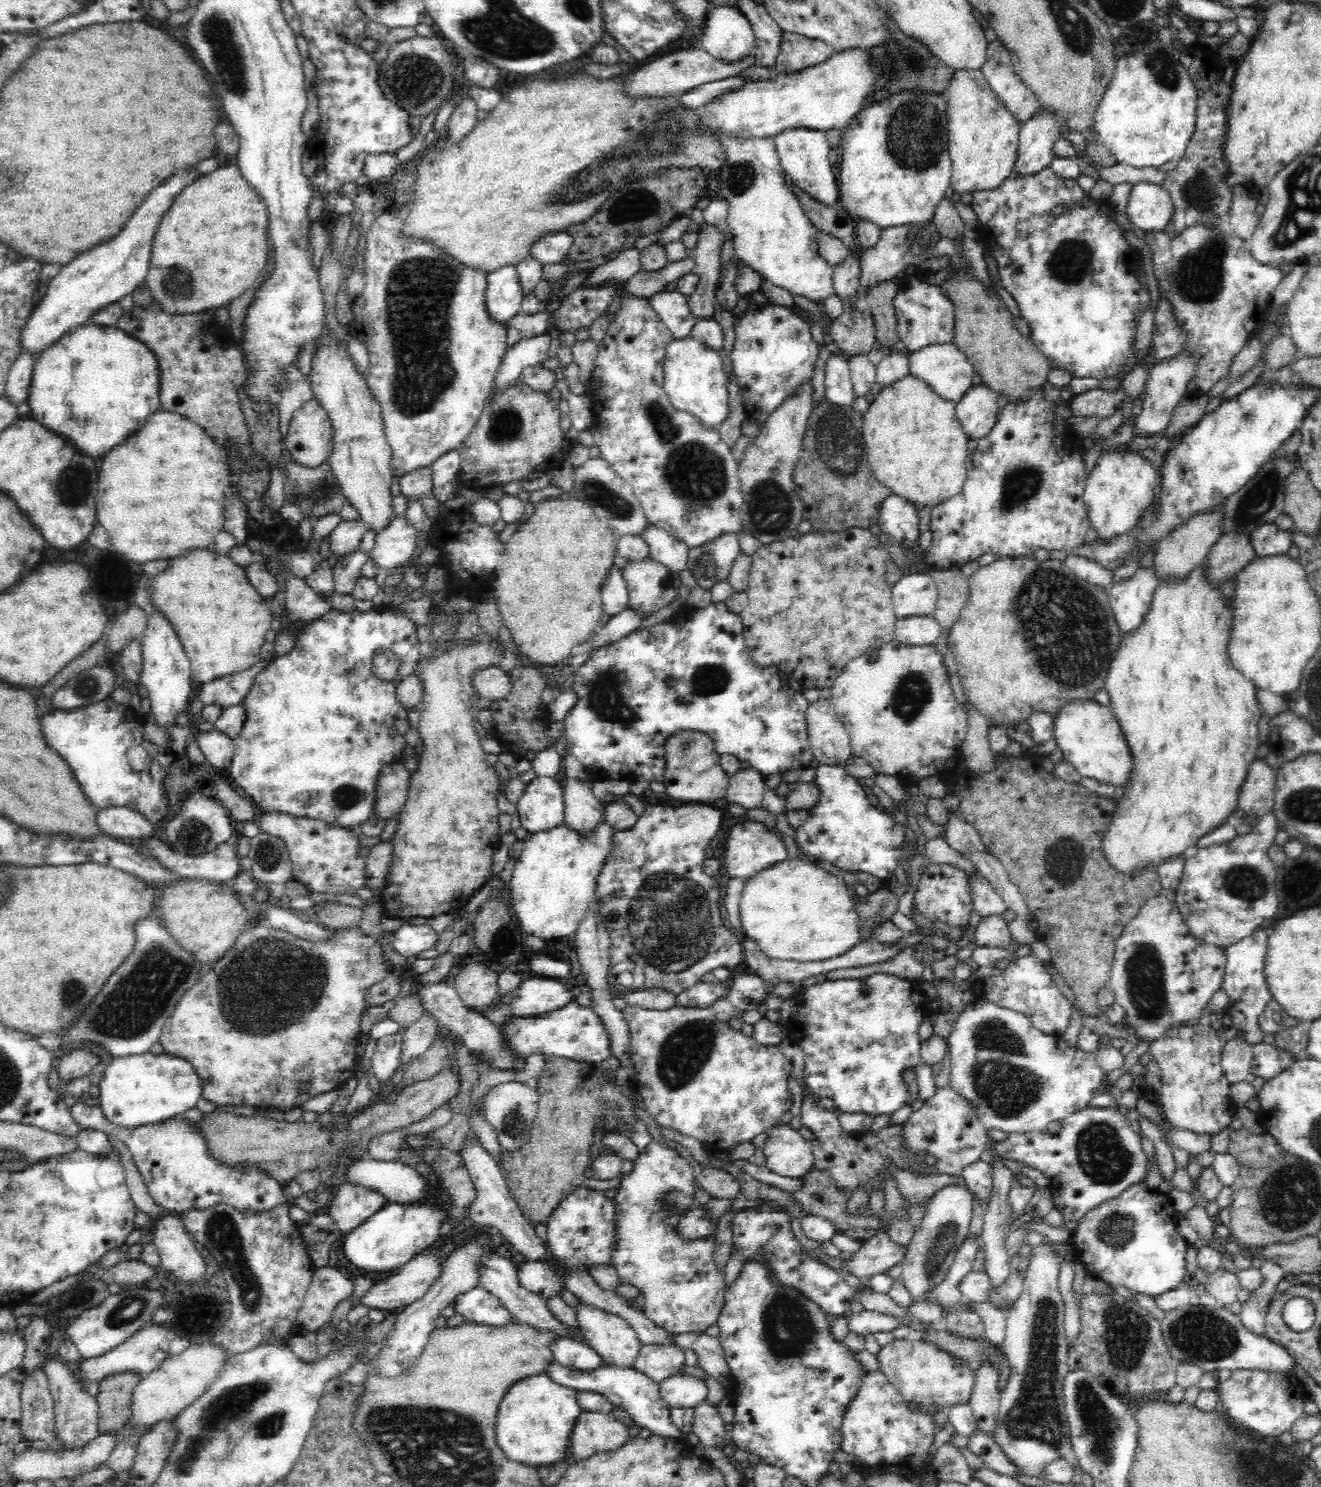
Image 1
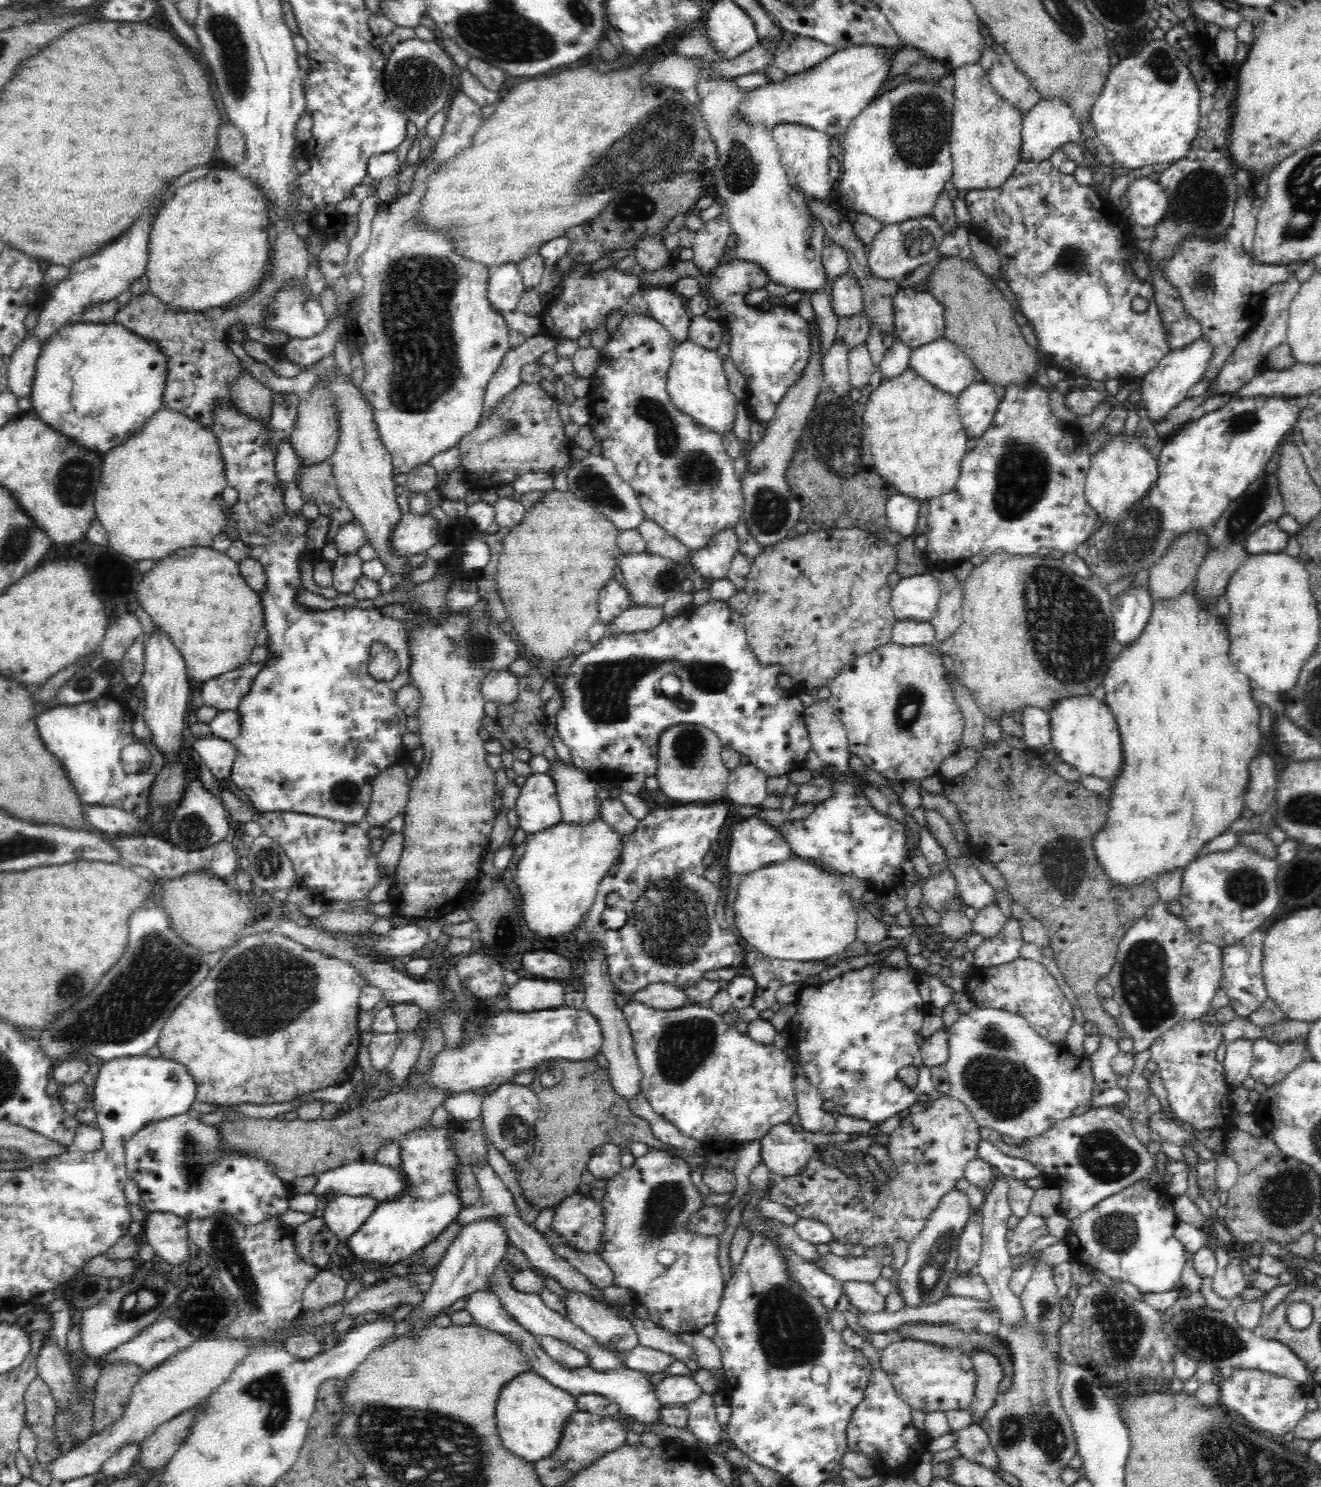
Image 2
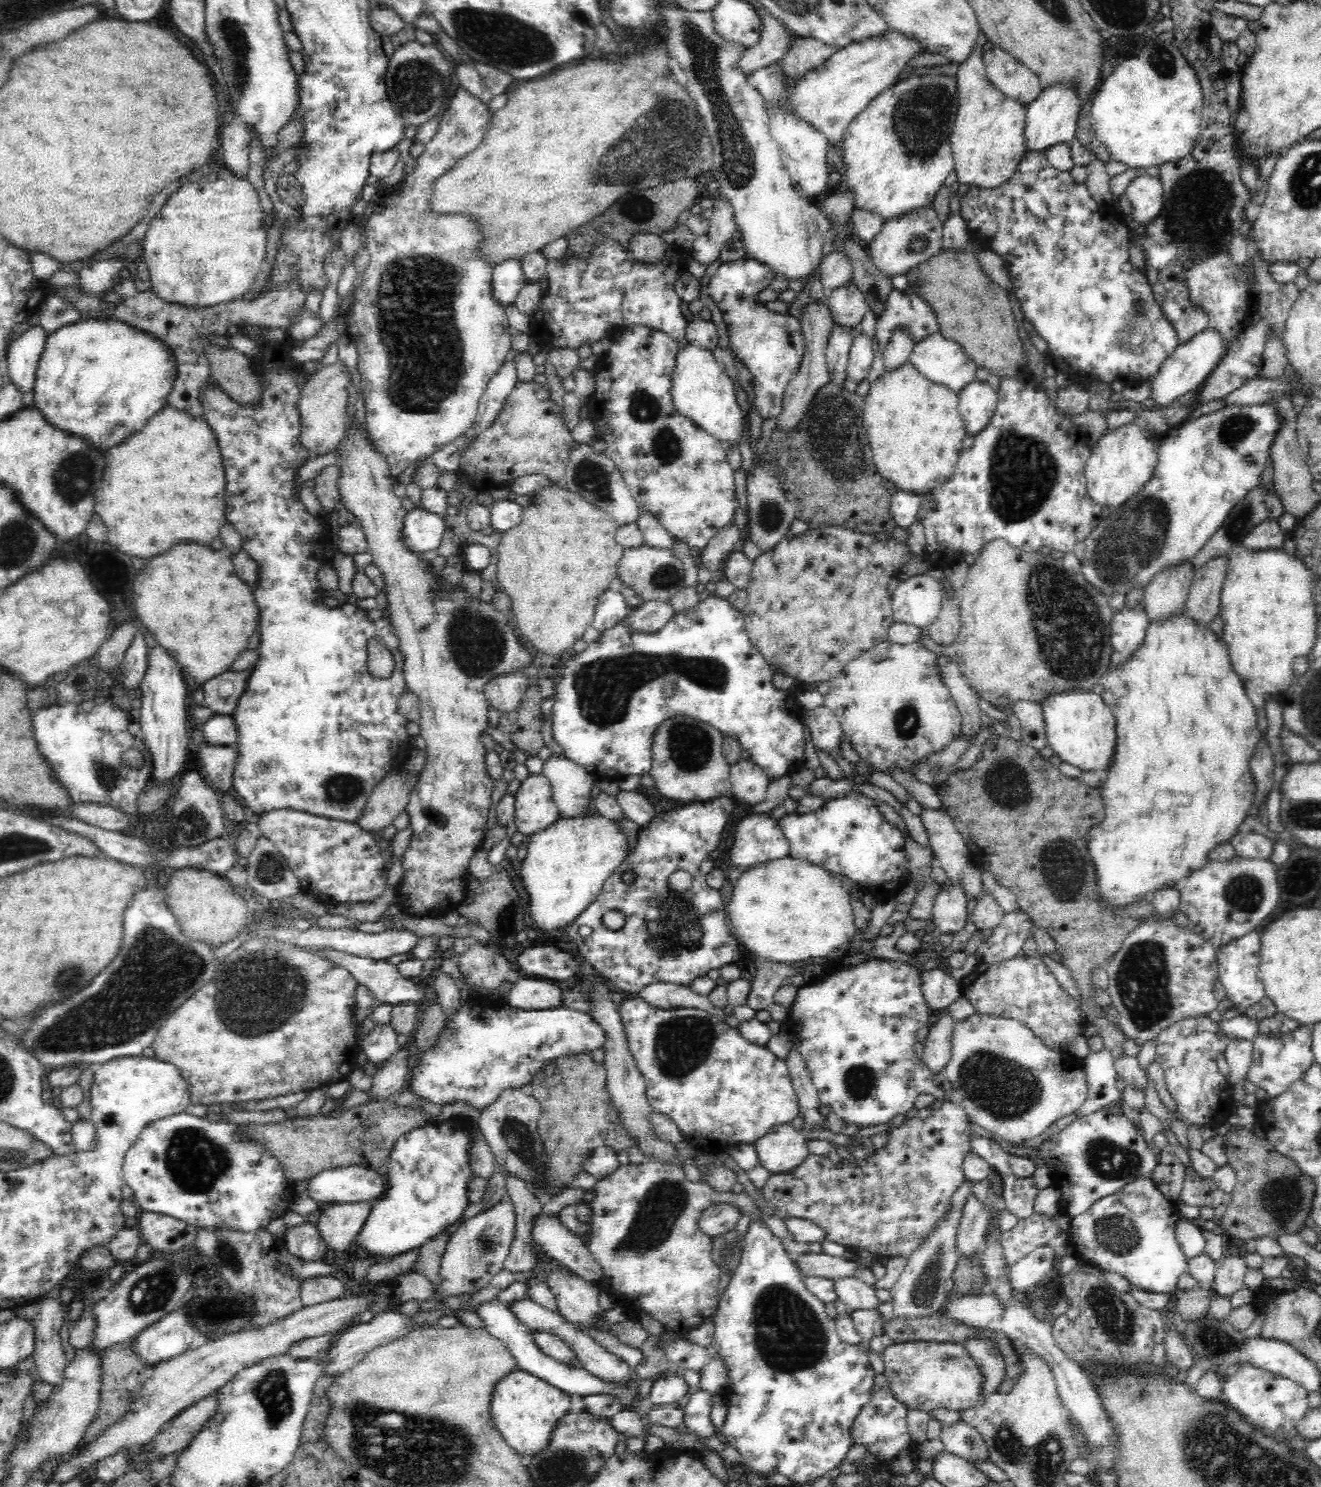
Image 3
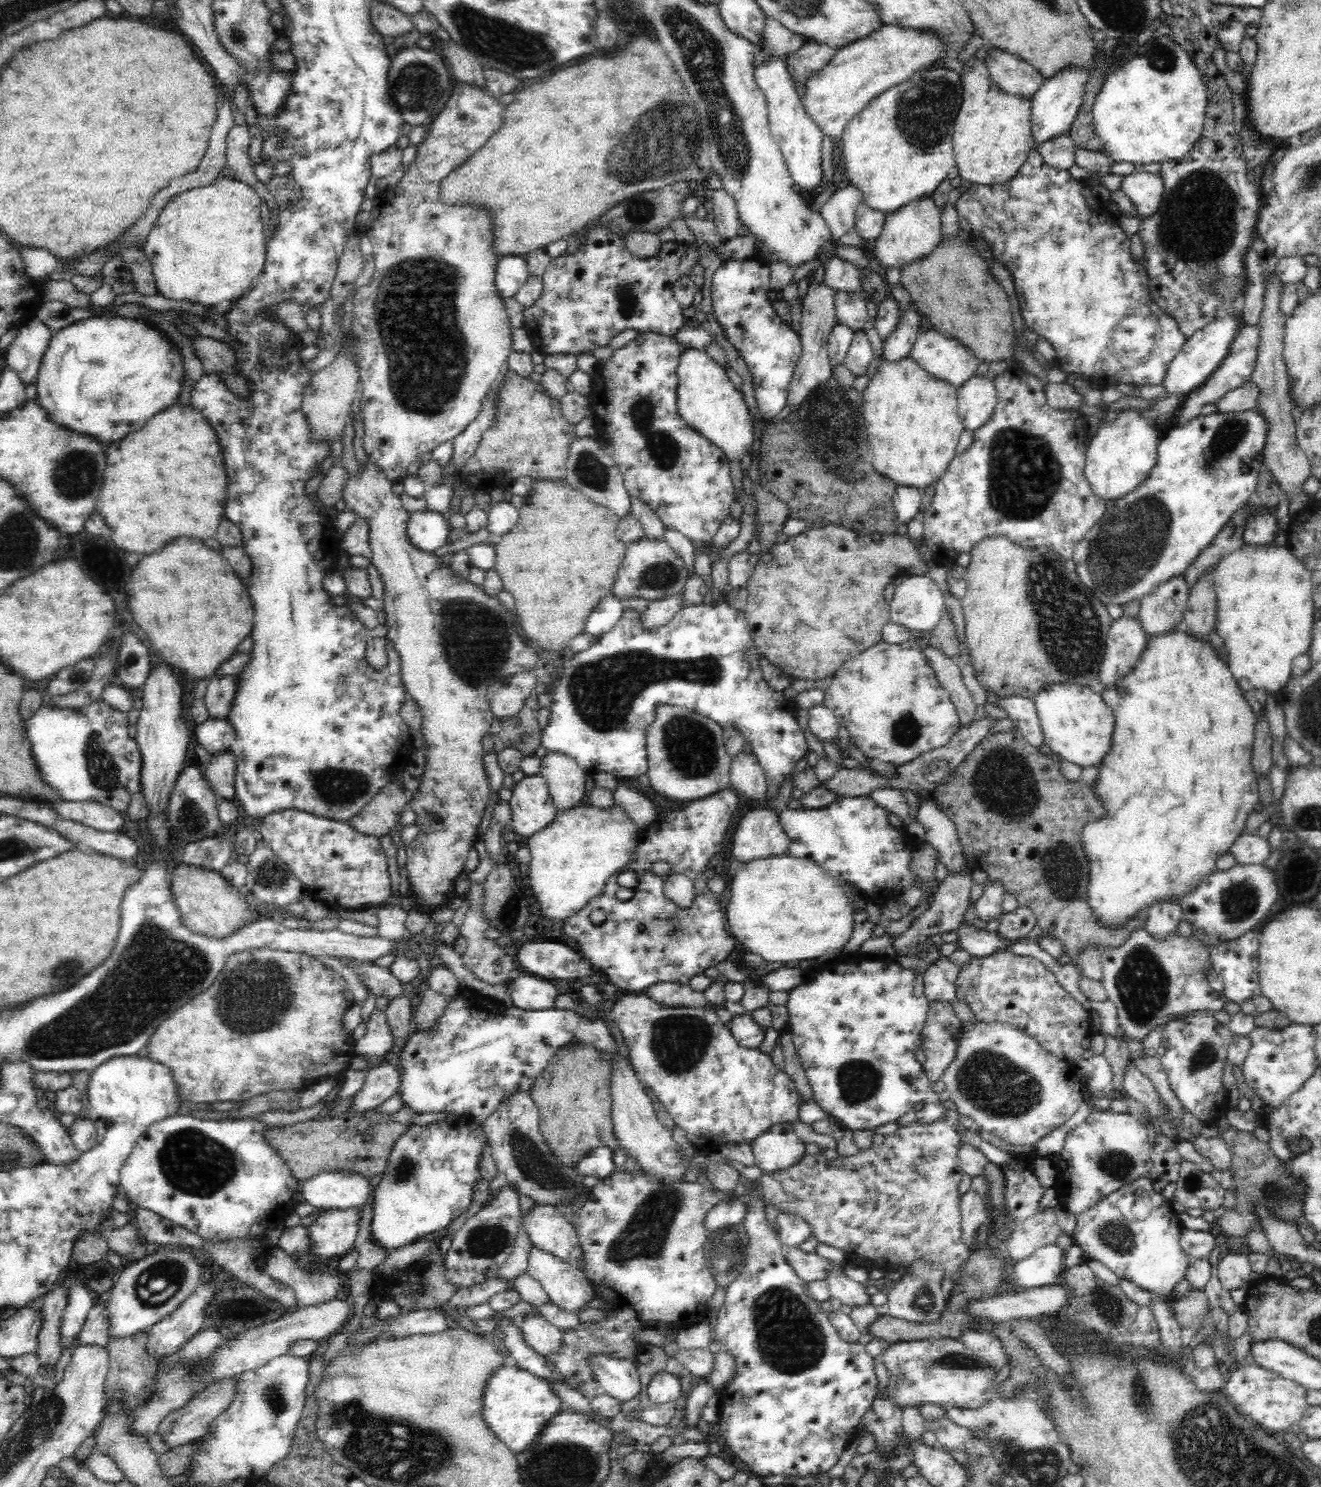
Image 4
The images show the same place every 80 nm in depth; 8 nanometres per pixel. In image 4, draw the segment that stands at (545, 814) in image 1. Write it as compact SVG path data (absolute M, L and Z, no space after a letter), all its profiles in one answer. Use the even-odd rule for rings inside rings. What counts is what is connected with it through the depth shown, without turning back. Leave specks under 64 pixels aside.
M539 774L518 781L511 789L508 805L512 830L522 836L529 837L546 828L557 814L546 781Z

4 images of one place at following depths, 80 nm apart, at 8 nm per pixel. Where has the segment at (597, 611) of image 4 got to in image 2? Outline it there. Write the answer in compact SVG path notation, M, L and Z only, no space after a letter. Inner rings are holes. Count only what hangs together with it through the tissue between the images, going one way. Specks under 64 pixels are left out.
M610 580L598 598L598 621L606 627L612 626L632 604L629 592L623 590L616 580Z

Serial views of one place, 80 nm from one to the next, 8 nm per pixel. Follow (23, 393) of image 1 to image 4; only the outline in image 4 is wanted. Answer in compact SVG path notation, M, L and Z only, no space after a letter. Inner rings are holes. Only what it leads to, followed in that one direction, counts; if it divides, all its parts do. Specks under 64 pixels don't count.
M36 314L17 326L17 329L14 340L5 350L5 362L28 385L37 379L44 353L54 332Z

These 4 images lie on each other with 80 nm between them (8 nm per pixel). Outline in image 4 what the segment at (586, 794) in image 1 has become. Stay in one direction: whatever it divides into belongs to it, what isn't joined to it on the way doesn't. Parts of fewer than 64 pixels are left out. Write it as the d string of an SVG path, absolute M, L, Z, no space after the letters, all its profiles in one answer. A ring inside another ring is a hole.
M547 752L541 758L539 775L546 781L556 811L567 811L585 802L584 774L569 756Z

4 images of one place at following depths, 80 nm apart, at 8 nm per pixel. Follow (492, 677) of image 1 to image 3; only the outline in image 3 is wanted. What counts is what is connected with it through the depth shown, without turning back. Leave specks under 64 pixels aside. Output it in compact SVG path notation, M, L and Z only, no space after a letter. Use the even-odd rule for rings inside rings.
M522 671L500 675L484 685L483 693L491 709L500 715L510 714L516 712L521 705L530 680Z

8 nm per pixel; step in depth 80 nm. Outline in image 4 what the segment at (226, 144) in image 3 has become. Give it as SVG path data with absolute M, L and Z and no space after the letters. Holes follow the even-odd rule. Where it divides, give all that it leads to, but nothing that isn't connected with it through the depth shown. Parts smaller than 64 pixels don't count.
M234 126L230 133L227 134L227 156L228 156L228 168L232 168L235 179L240 182L251 185L258 194L258 197L265 198L268 203L268 207L272 209L270 212L270 220L268 228L265 227L264 234L269 238L274 233L276 226L278 225L277 213L278 202L272 194L269 194L266 190L266 185L256 179L254 171L252 171L251 162L249 161L249 148L251 145L251 136L249 128L244 126Z

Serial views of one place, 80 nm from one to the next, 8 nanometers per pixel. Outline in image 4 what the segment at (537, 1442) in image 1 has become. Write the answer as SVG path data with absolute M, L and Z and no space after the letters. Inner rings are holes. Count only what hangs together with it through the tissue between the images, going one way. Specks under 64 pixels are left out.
M505 1362L490 1376L483 1390L484 1423L513 1453L531 1447L548 1420L563 1407L544 1379L510 1362Z

